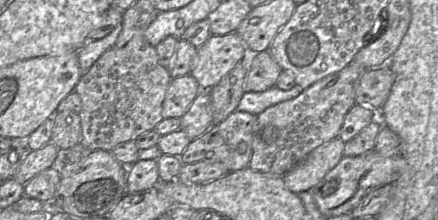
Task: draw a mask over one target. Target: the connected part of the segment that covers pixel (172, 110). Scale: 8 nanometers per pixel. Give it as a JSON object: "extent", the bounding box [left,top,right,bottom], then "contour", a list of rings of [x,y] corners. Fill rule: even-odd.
{"extent":[162,74,200,119],"contour":[[[190,74],[172,78],[162,105],[163,119],[180,119],[200,91],[198,82]]]}

